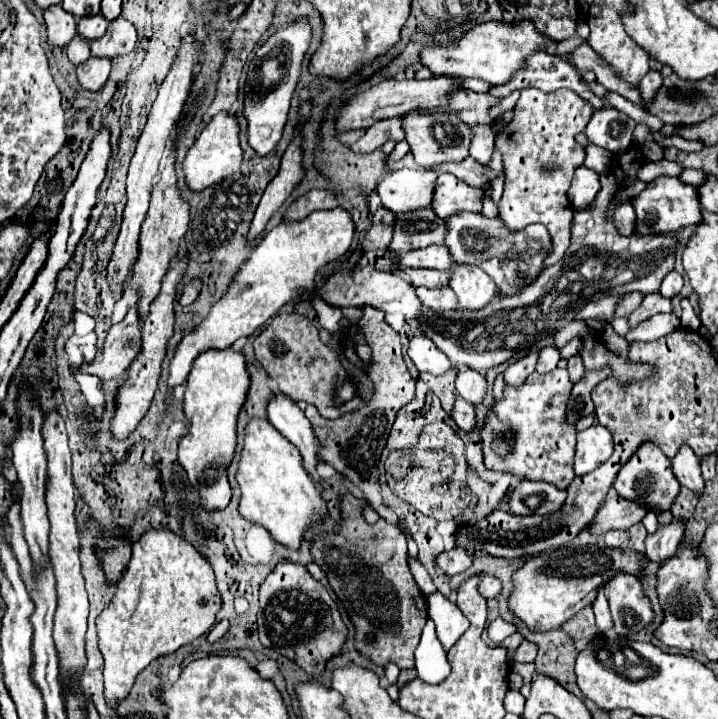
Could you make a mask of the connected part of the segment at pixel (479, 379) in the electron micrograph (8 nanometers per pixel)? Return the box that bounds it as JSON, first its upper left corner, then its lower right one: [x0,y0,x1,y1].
[456,369,486,405]

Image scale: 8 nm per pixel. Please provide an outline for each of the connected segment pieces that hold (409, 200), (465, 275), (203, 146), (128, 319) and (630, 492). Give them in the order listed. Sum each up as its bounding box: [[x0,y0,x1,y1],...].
[[376,167,436,213],[450,267,496,311],[184,111,242,189],[84,307,140,379],[614,441,680,511]]

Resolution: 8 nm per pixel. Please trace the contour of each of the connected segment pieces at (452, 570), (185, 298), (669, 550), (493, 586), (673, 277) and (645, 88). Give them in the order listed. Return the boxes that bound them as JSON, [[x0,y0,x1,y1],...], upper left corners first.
[[436,549,472,575],[180,281,202,305],[646,517,686,561],[480,575,502,599],[660,271,684,299],[640,69,662,103]]

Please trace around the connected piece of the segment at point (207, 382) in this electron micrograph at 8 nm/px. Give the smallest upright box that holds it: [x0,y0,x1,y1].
[178,347,250,509]

